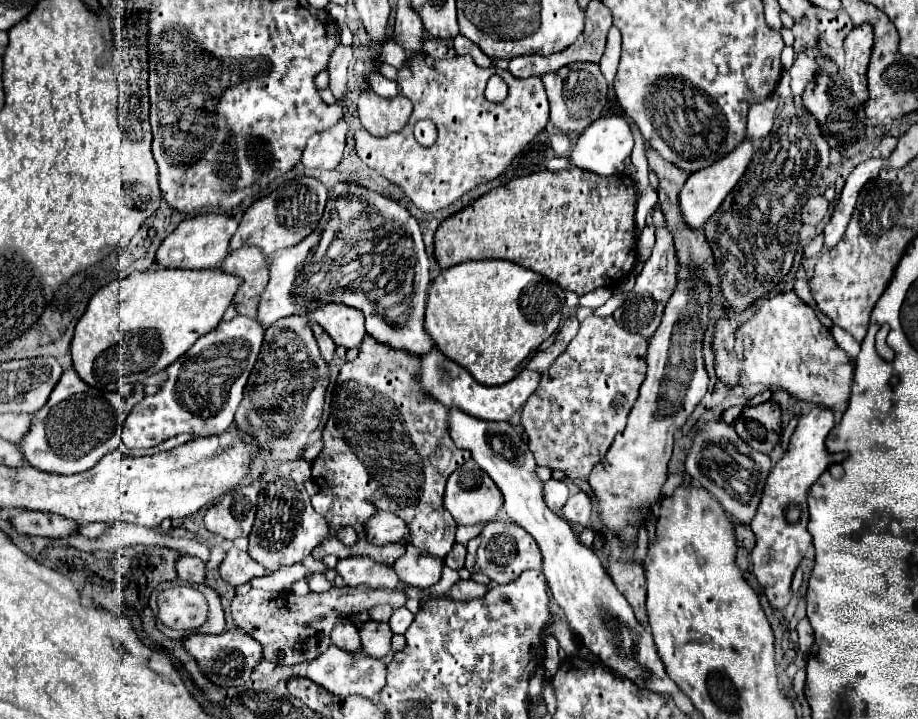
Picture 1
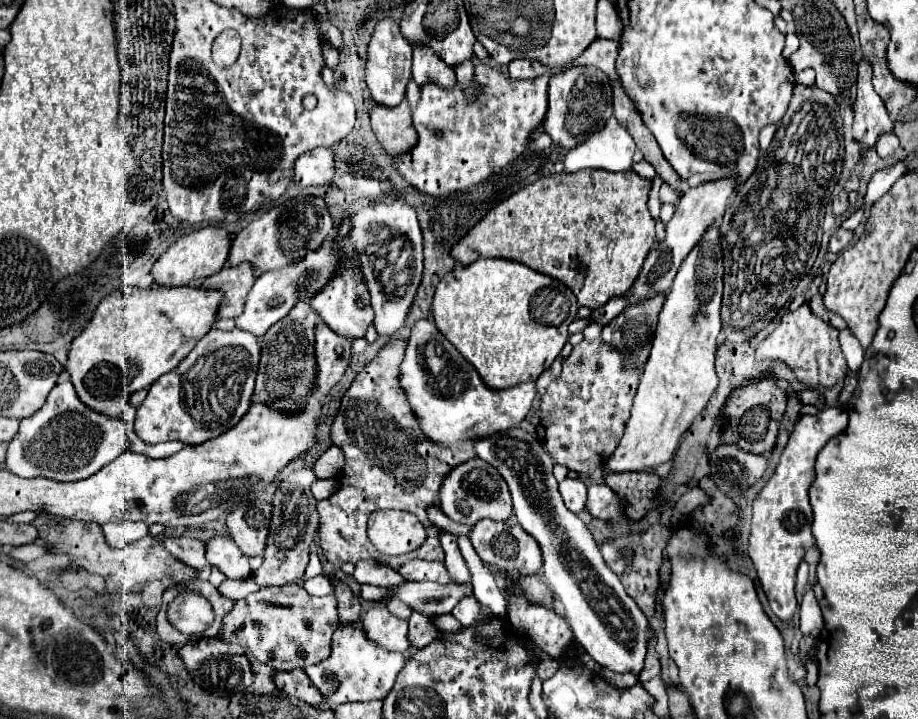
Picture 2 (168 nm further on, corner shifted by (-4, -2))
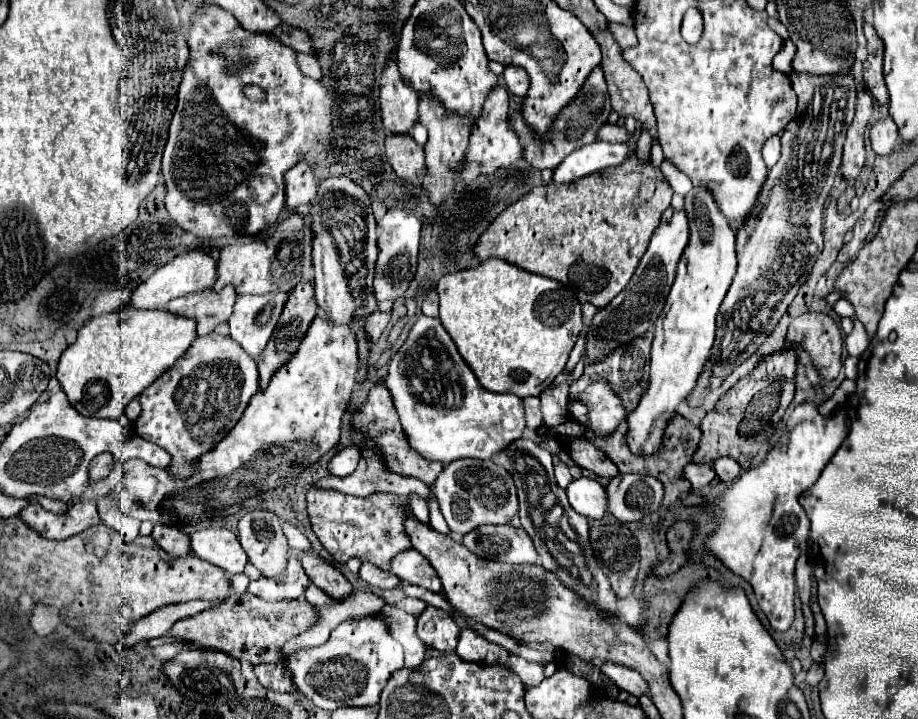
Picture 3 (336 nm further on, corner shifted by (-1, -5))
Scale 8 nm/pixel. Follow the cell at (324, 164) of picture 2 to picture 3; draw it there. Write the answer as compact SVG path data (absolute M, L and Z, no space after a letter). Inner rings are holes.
M300 161L290 171L286 171L284 183L286 183L286 205L290 209L314 201L318 183L314 179L314 171L306 163Z

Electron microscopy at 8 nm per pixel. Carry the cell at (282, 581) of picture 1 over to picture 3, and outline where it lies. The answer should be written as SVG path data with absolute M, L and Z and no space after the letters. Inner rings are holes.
M192 601L192 603L182 603L182 605L168 605L168 607L162 607L160 611L152 613L152 615L146 615L144 619L140 619L128 635L124 635L118 643L116 643L116 651L118 653L124 653L126 649L130 649L132 645L136 645L138 641L144 641L144 639L152 639L152 637L162 637L174 621L182 619L182 617L188 617L188 615L196 615L198 611L204 611L212 607L210 603L202 603L202 601Z

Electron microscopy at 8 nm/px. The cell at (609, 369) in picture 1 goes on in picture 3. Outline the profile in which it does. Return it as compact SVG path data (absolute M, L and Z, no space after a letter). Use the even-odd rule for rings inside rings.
M606 381L590 385L580 399L588 405L588 423L596 433L612 433L626 417L620 399L610 391Z

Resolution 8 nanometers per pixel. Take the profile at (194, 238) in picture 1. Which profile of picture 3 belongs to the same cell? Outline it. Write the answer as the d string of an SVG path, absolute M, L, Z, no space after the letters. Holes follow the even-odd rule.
M190 251L184 255L178 255L164 267L160 267L152 277L148 277L144 283L140 283L134 293L128 299L128 307L134 309L164 309L168 301L188 295L212 289L216 281L216 261L206 251Z

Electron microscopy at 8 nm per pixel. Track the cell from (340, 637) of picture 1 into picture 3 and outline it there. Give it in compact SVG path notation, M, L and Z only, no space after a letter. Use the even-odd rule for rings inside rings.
M302 551L300 561L310 581L320 589L324 589L332 599L344 599L352 593L354 587L350 585L350 581L332 563L322 559L316 551L308 551L308 553Z

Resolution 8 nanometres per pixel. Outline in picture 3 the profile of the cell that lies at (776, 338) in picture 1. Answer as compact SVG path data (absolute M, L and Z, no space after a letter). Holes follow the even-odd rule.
M804 313L788 327L788 339L796 341L814 361L826 381L834 381L842 367L842 333L826 313Z

